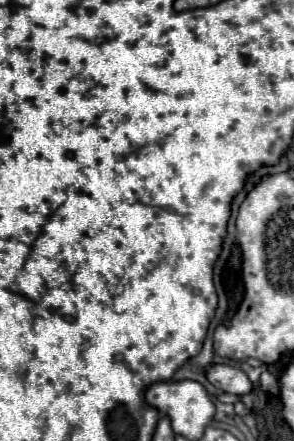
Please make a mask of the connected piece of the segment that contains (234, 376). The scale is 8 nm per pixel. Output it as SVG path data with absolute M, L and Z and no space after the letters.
M213 365L207 371L207 377L215 387L223 389L225 393L245 395L253 389L253 383L249 381L249 377L241 369L235 369L229 365Z

